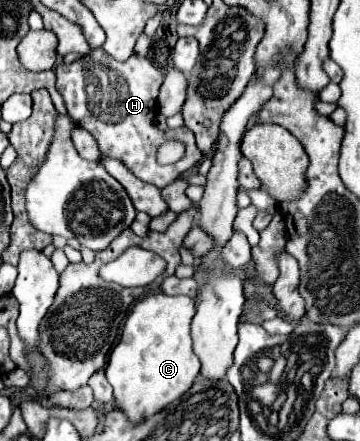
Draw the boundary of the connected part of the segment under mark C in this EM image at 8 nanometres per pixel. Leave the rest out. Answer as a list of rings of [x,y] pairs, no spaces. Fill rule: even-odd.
[[[164,293],[148,295],[134,303],[126,319],[120,343],[110,353],[106,379],[114,389],[116,407],[134,425],[160,413],[168,403],[180,399],[194,383],[200,361],[192,351],[190,321],[196,303],[190,297],[170,297]]]

